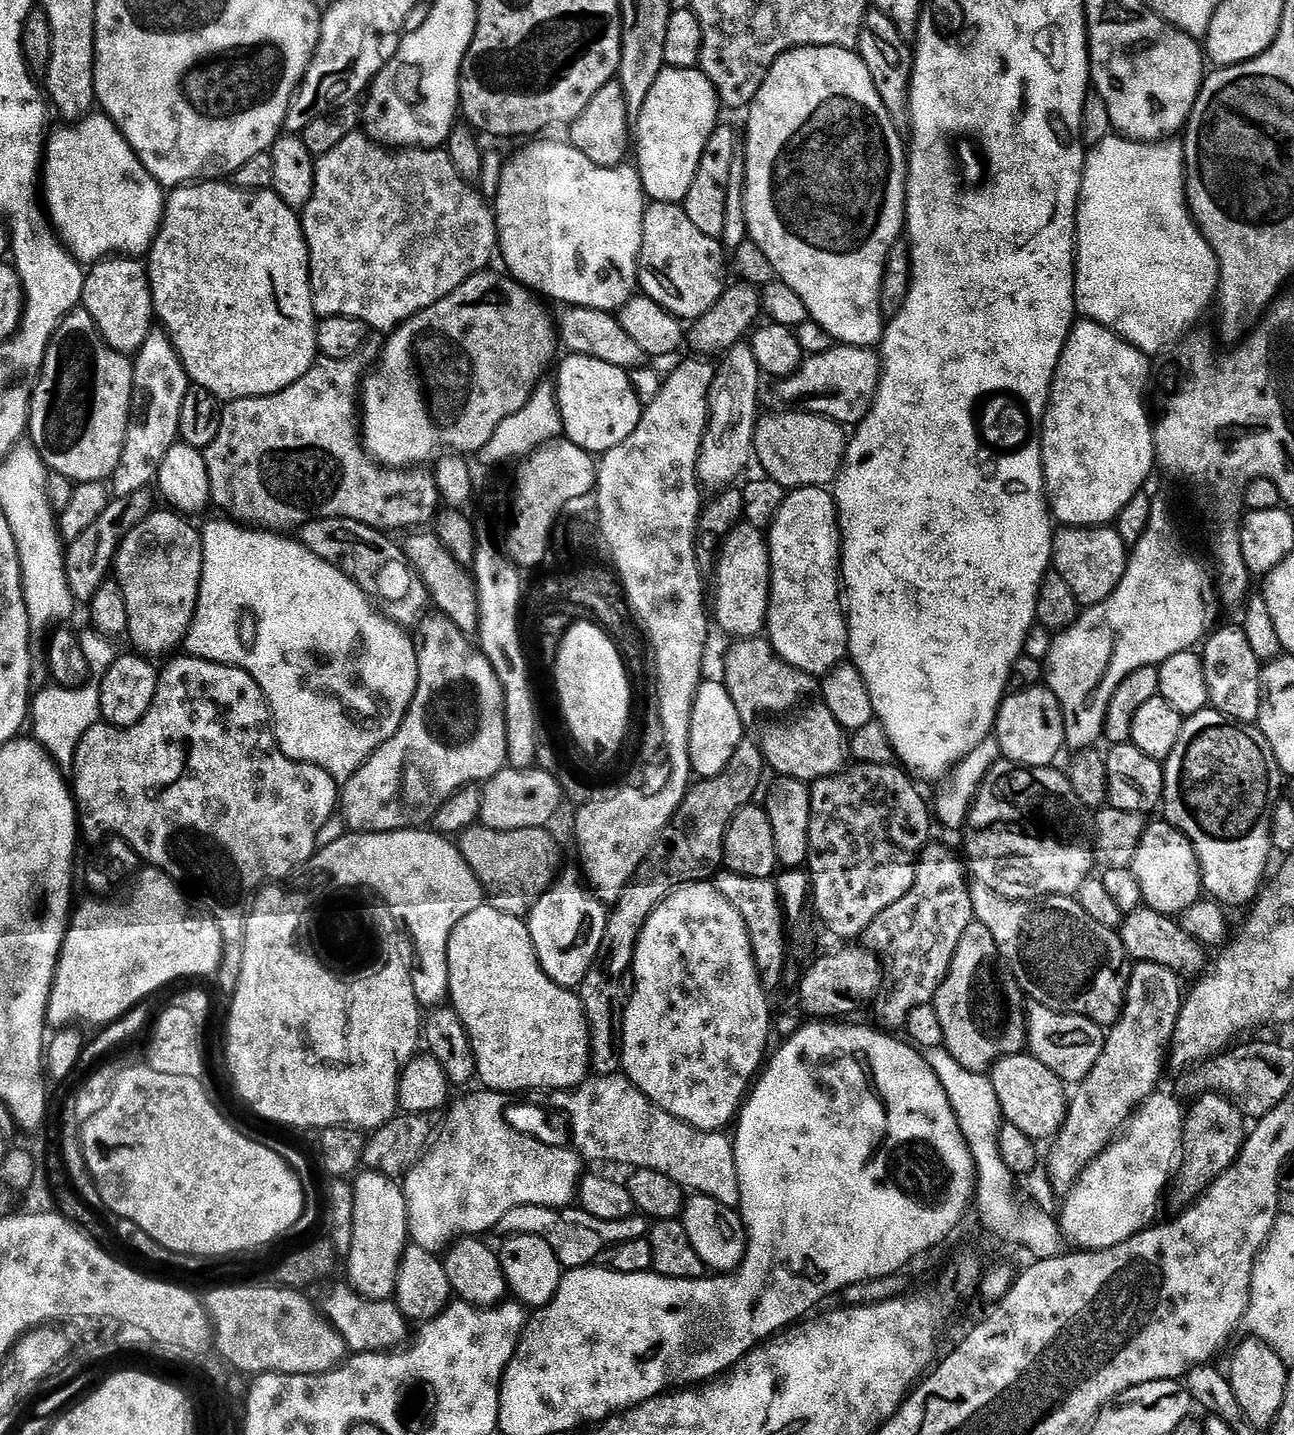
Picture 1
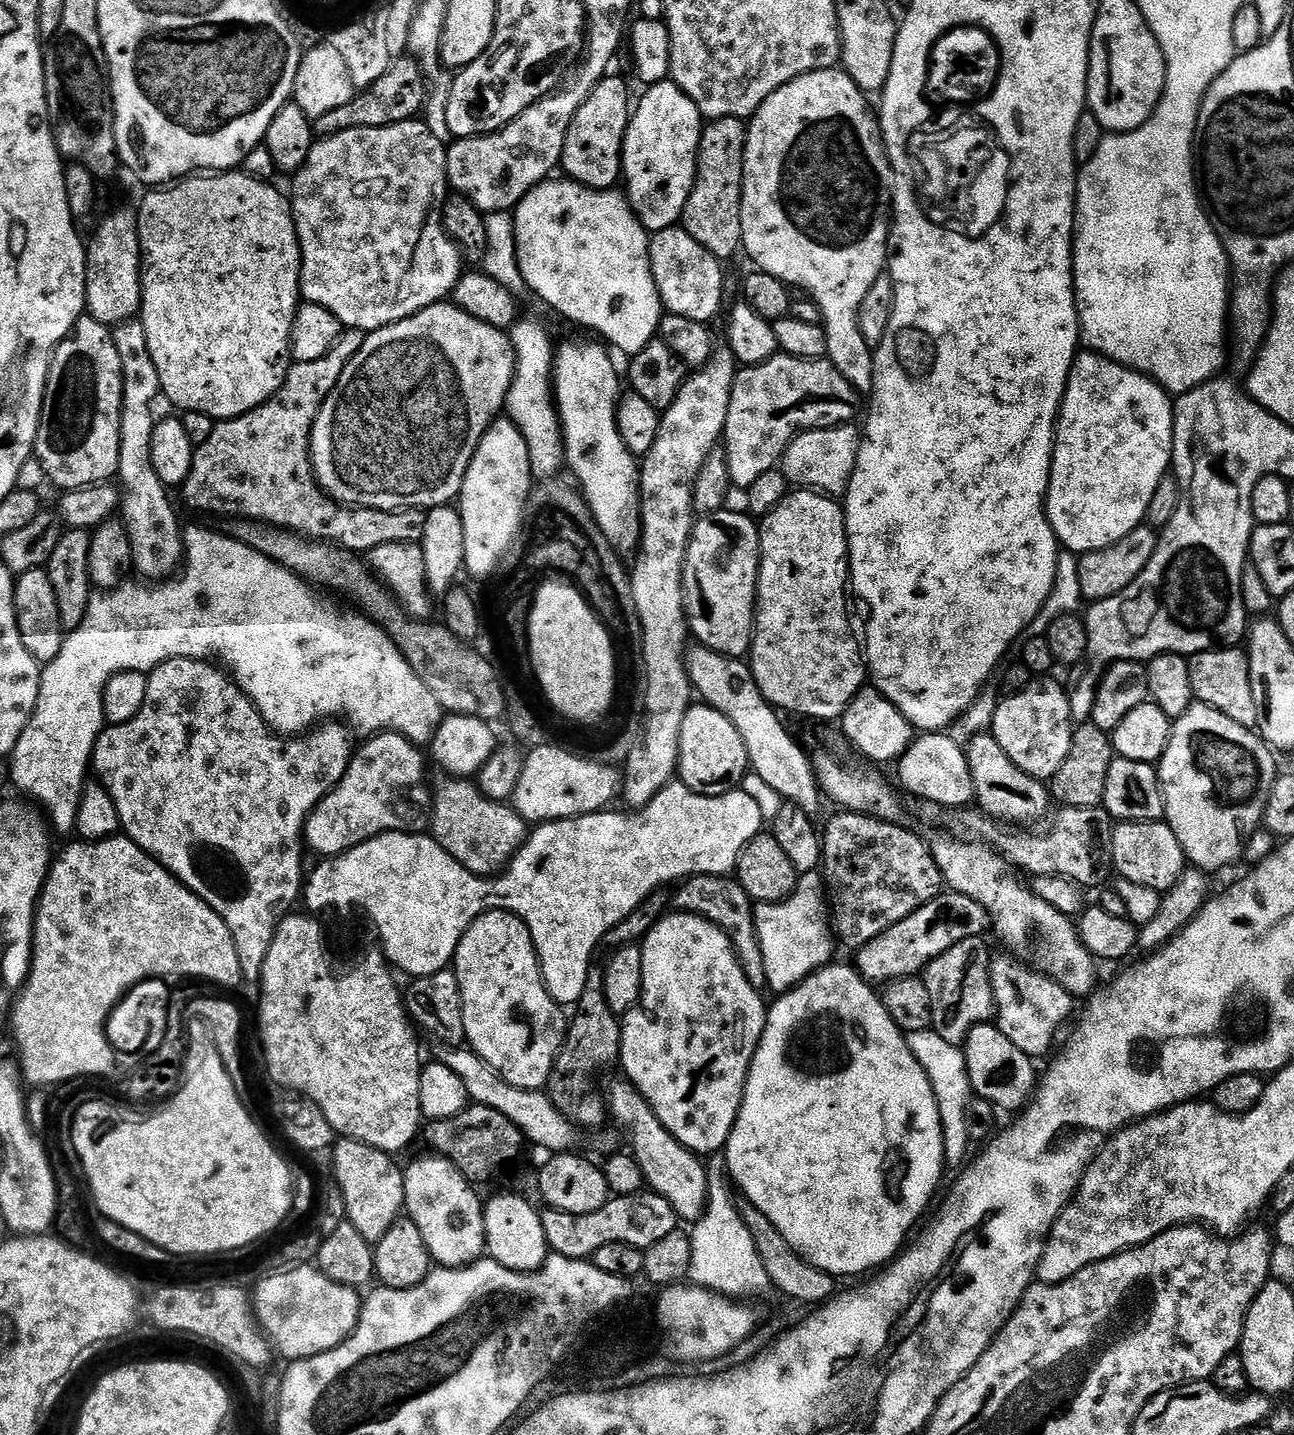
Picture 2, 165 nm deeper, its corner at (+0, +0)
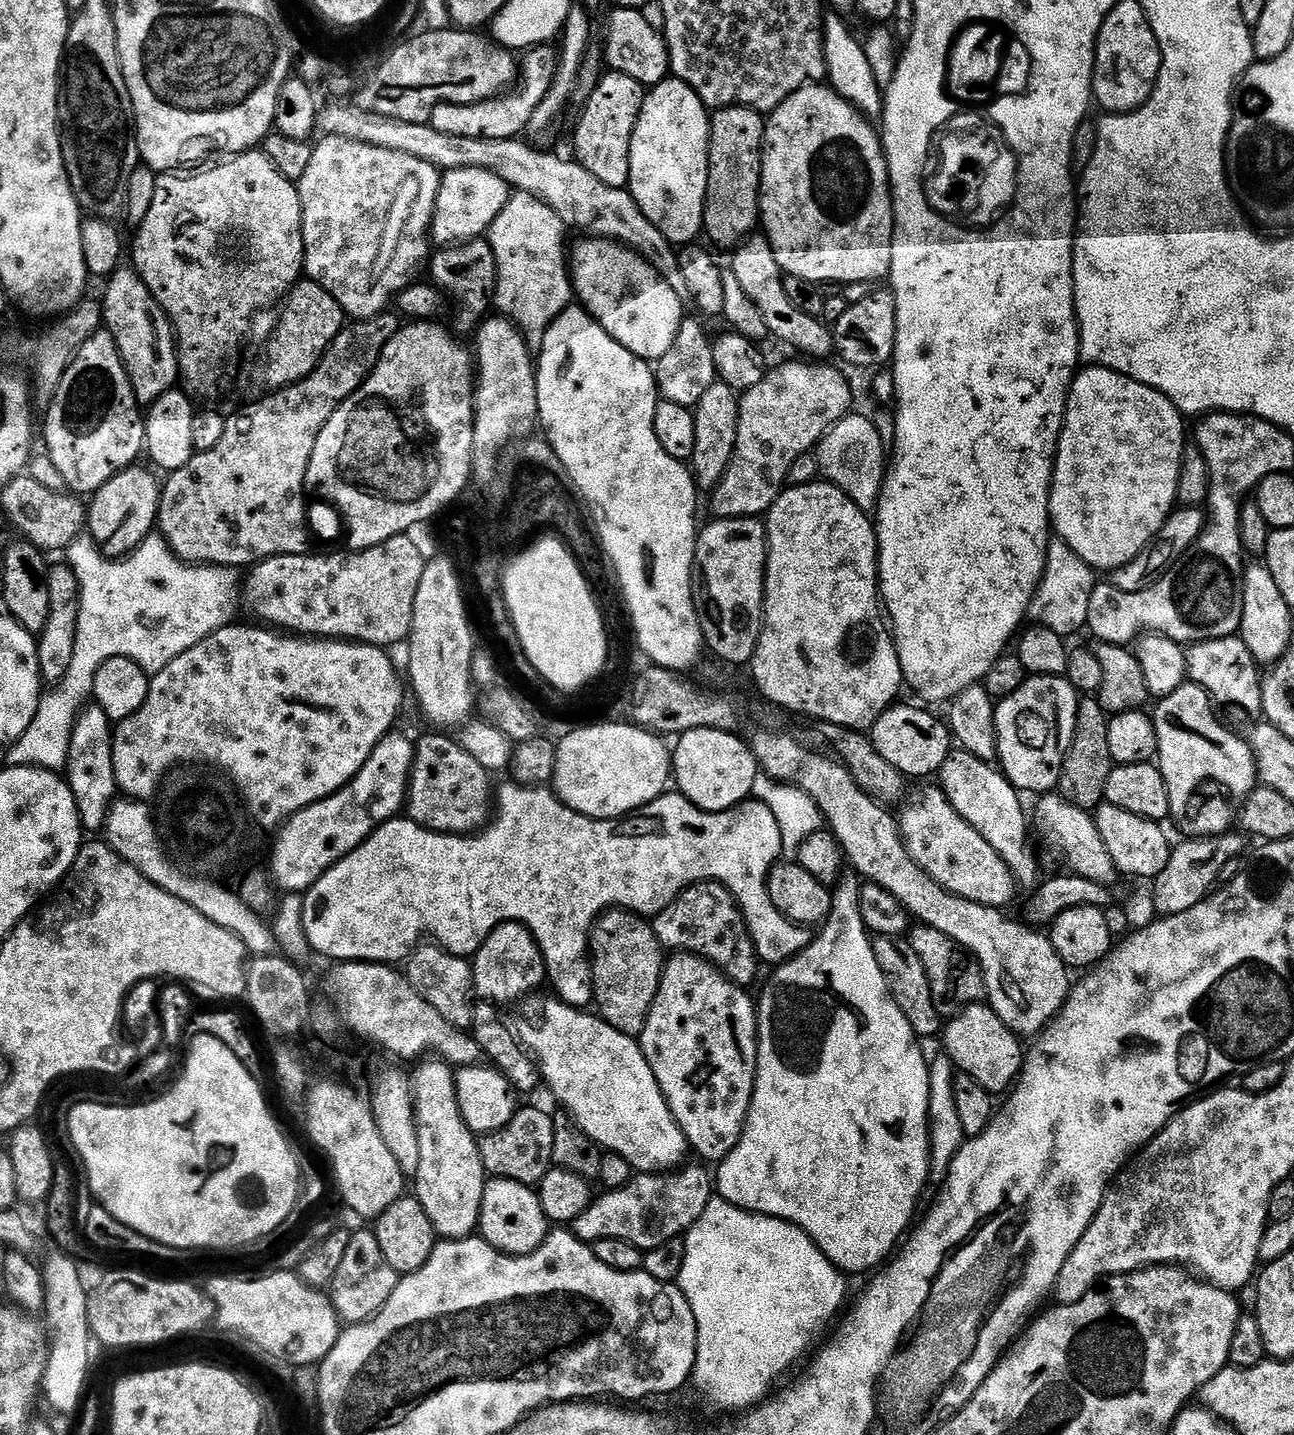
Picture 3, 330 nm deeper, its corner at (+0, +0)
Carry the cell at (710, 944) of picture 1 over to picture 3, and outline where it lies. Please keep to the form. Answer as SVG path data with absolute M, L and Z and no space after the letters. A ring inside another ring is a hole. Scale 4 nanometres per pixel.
M689 952L672 954L667 957L662 982L658 986L658 994L650 1006L650 1014L646 1018L646 1026L640 1031L638 1043L642 1054L646 1054L646 1060L650 1062L650 1068L654 1070L654 1078L658 1078L658 1086L678 1122L678 1126L684 1131L684 1137L688 1139L689 1145L694 1152L698 1152L703 1161L719 1162L726 1159L734 1146L739 1142L740 1135L744 1133L744 1124L748 1120L748 1111L752 1105L752 1095L756 1085L756 1046L758 1043L758 1008L748 997L749 993L734 981L728 979L724 973L717 970L709 960L700 956L692 956Z

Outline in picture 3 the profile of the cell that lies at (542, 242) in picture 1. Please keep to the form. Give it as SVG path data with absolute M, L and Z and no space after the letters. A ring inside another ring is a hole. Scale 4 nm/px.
M603 238L581 240L584 241L570 252L570 275L575 299L579 301L585 312L600 323L602 330L606 330L610 338L626 346L630 354L649 362L660 360L662 354L666 354L666 350L674 346L674 338L678 338L678 326L682 326L686 318L685 301L680 300L678 294L674 294L674 290L666 286L666 282L660 275L631 248Z

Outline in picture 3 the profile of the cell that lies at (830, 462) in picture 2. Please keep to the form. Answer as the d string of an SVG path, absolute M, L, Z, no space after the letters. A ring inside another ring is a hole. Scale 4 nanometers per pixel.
M867 415L841 416L833 424L836 425L821 438L820 449L814 452L823 479L841 488L862 511L871 513L880 501L886 475L886 450L882 438L878 438L878 430Z

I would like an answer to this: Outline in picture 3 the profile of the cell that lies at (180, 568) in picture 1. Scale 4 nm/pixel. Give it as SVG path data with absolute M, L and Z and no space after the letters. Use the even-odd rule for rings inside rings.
M121 266L107 281L108 289L102 295L103 327L114 338L118 354L126 366L130 386L134 386L136 402L151 406L162 394L171 392L181 379L180 354L176 346L176 330L172 320L142 282L135 267Z

